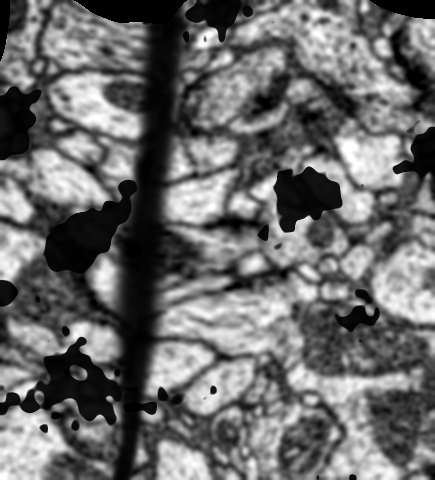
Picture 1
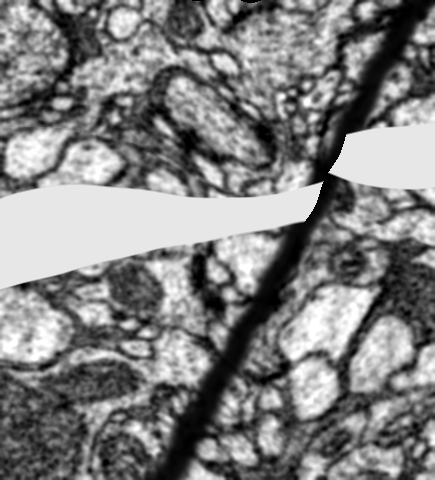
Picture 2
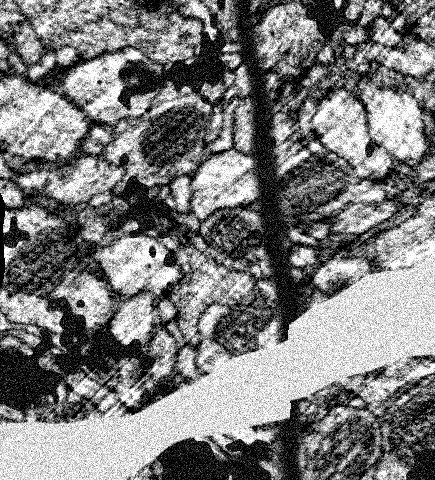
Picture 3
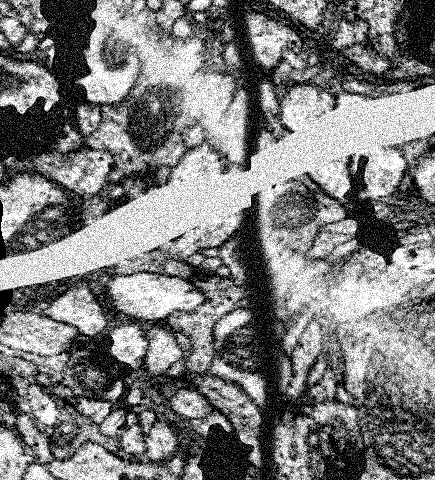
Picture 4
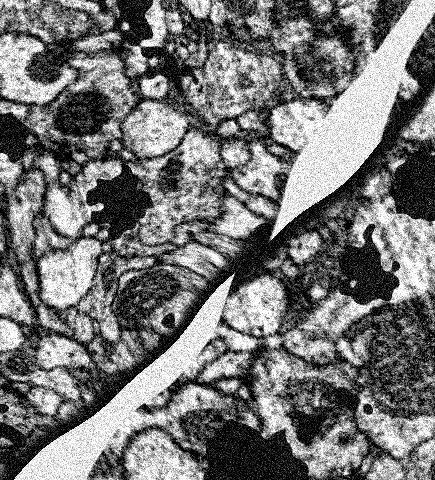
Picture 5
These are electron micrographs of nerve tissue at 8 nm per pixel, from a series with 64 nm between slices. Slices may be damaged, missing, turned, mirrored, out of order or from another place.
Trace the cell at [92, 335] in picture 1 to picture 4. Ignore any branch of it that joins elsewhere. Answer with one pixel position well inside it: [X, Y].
[74, 307]

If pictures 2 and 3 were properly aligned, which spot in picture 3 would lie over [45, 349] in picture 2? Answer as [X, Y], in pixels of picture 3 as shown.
[402, 259]

